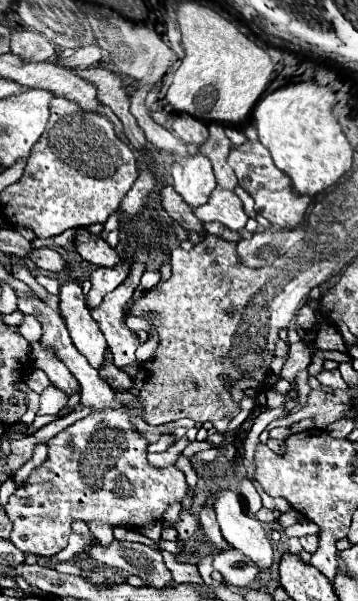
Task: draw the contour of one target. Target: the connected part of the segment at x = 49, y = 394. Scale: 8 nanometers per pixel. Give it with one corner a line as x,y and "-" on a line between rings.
48,386
40,394
40,410
38,410
38,414
58,414
66,406
66,400
68,400
68,396
62,390
58,390
54,386

